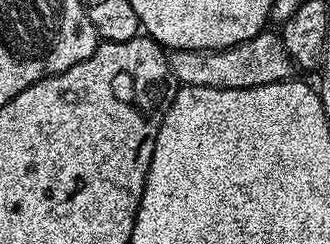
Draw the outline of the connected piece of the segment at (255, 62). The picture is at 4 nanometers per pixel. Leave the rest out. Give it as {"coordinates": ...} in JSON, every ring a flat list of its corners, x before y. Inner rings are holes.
{"coordinates":[[266,29,255,37,220,51,176,50,168,55,173,78,183,86,244,89,258,85,276,84,291,78,292,59,284,51,283,38]]}

